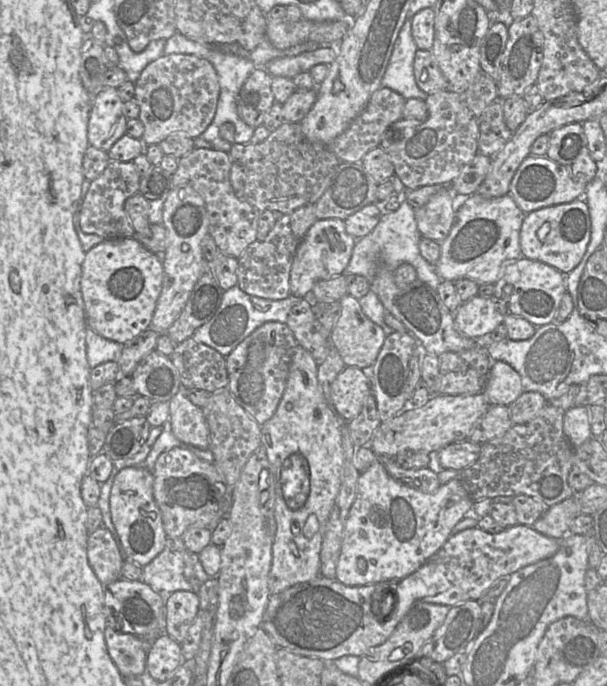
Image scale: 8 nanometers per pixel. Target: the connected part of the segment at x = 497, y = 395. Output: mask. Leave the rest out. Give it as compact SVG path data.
M493 361L484 393L489 405L509 406L524 392L520 374L503 361Z

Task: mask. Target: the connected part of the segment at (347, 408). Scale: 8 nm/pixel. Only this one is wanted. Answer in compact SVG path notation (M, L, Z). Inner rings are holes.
M345 366L332 382L330 393L335 413L351 421L359 415L371 393L368 371Z

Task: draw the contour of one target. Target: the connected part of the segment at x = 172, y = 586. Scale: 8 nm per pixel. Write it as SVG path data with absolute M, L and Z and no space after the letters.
M165 547L151 562L143 567L142 581L163 598L178 590L193 591L184 575L182 552Z

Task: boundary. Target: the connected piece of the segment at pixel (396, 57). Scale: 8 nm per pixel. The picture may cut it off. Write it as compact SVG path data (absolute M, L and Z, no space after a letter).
M407 17L399 32L382 78L382 86L399 93L406 100L425 100L428 94L418 87L414 76L414 58L418 47L412 35L412 18Z

